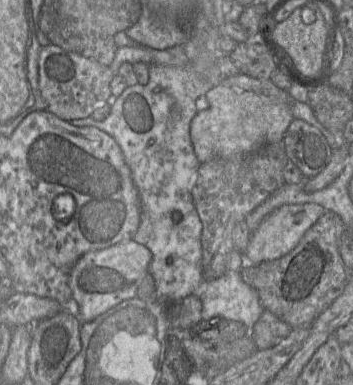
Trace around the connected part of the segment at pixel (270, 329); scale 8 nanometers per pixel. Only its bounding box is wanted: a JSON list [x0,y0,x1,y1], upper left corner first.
[252,310,293,350]

